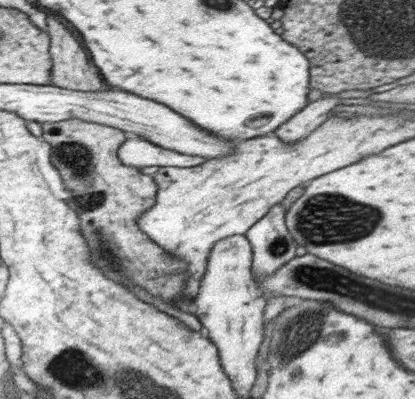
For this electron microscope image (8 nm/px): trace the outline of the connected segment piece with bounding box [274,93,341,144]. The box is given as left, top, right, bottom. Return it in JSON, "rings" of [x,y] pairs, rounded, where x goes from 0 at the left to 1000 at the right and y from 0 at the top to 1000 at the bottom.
{"rings":[[[781,236],[771,248],[742,258],[708,296],[665,321],[663,338],[672,341],[687,361],[733,351],[788,298],[795,276],[814,266],[819,251],[807,236]]]}

